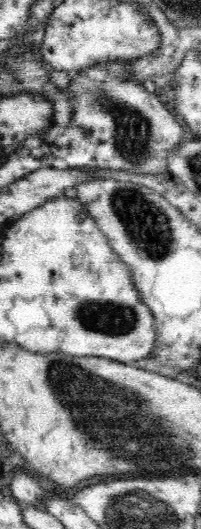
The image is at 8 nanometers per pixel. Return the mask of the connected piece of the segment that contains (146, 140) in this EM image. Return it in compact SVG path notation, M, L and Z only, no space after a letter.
M120 60L115 62L97 63L71 74L68 93L65 93L72 103L74 114L72 121L65 129L58 129L49 139L49 146L56 158L64 159L70 169L90 167L102 170L122 170L128 173L162 174L168 173L168 157L182 141L182 125L174 117L173 110L161 103L154 92L144 88L140 80L136 80L128 70L136 60Z

